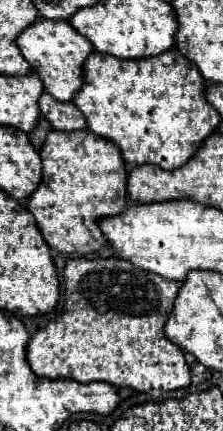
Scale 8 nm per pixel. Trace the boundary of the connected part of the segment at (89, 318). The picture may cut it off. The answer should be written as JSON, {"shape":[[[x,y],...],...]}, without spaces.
{"shape":[[[70,259],[64,267],[64,307],[44,329],[40,329],[28,343],[28,363],[38,377],[46,379],[74,379],[74,381],[106,381],[118,387],[130,387],[154,399],[168,391],[190,385],[190,367],[184,353],[164,335],[164,323],[172,313],[178,283],[168,281],[156,273],[142,271],[126,259]]]}

